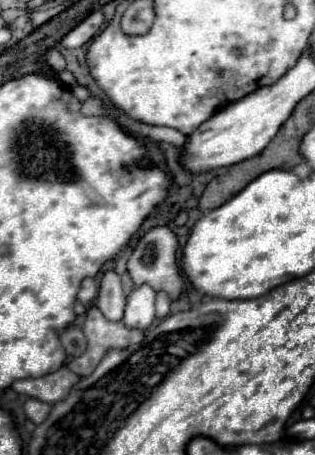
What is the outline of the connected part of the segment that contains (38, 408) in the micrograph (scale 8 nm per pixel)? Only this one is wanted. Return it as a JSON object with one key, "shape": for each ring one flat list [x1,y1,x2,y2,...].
{"shape":[[29,399,25,403,25,415,35,425,41,425,41,421,45,421,45,417,49,415,49,411,51,411,51,405,49,403,43,403,43,401,37,401,37,399]]}

